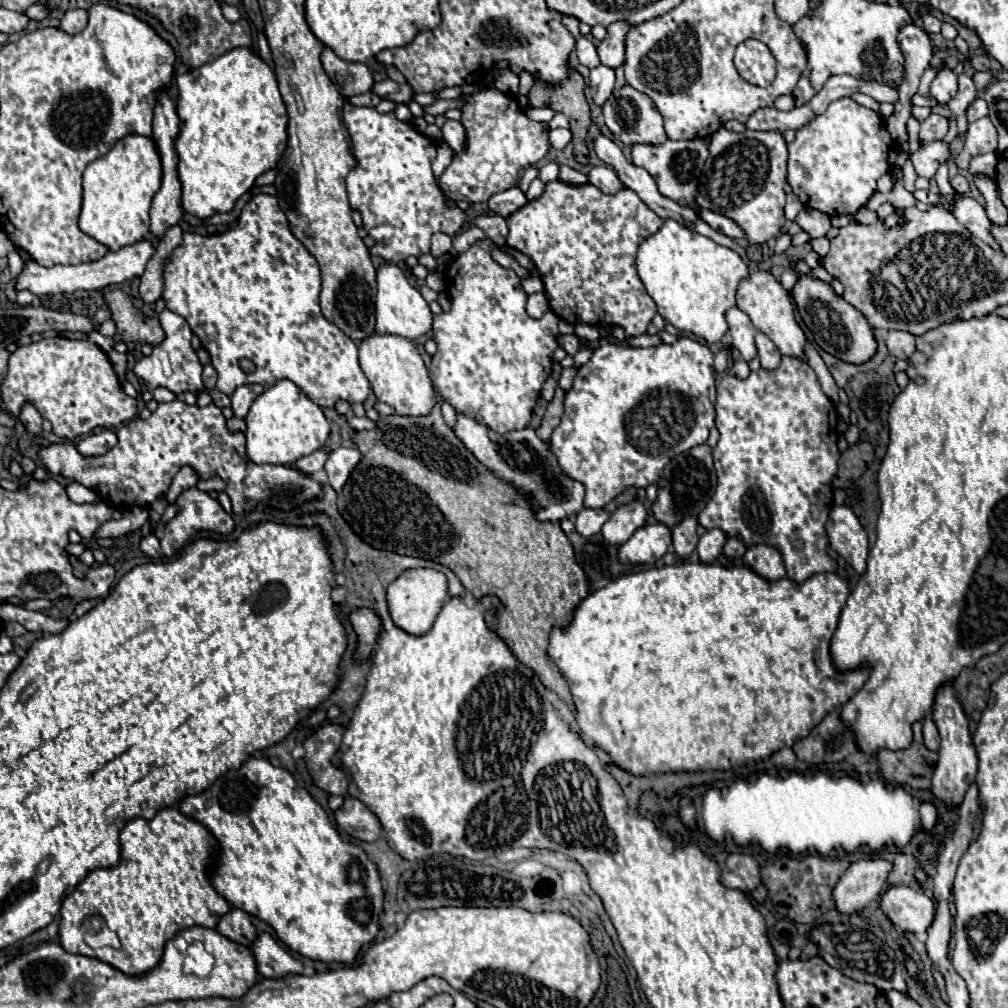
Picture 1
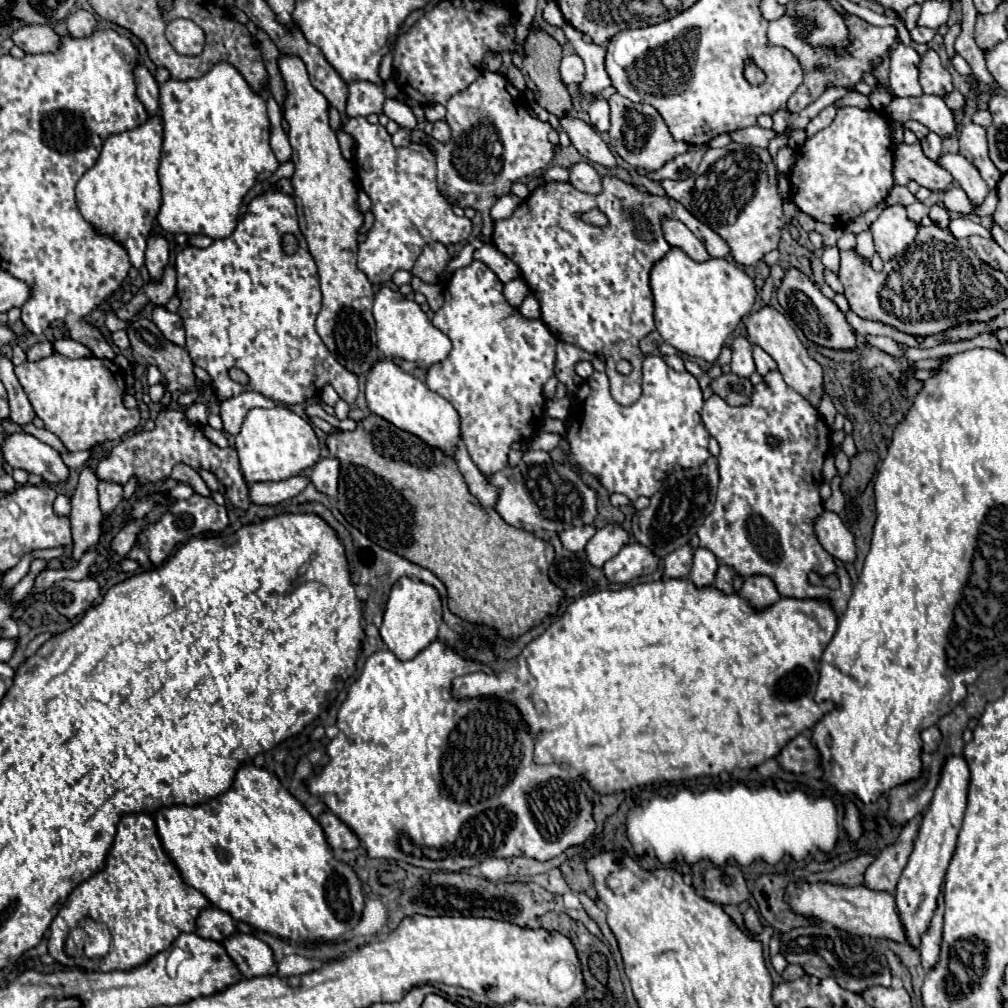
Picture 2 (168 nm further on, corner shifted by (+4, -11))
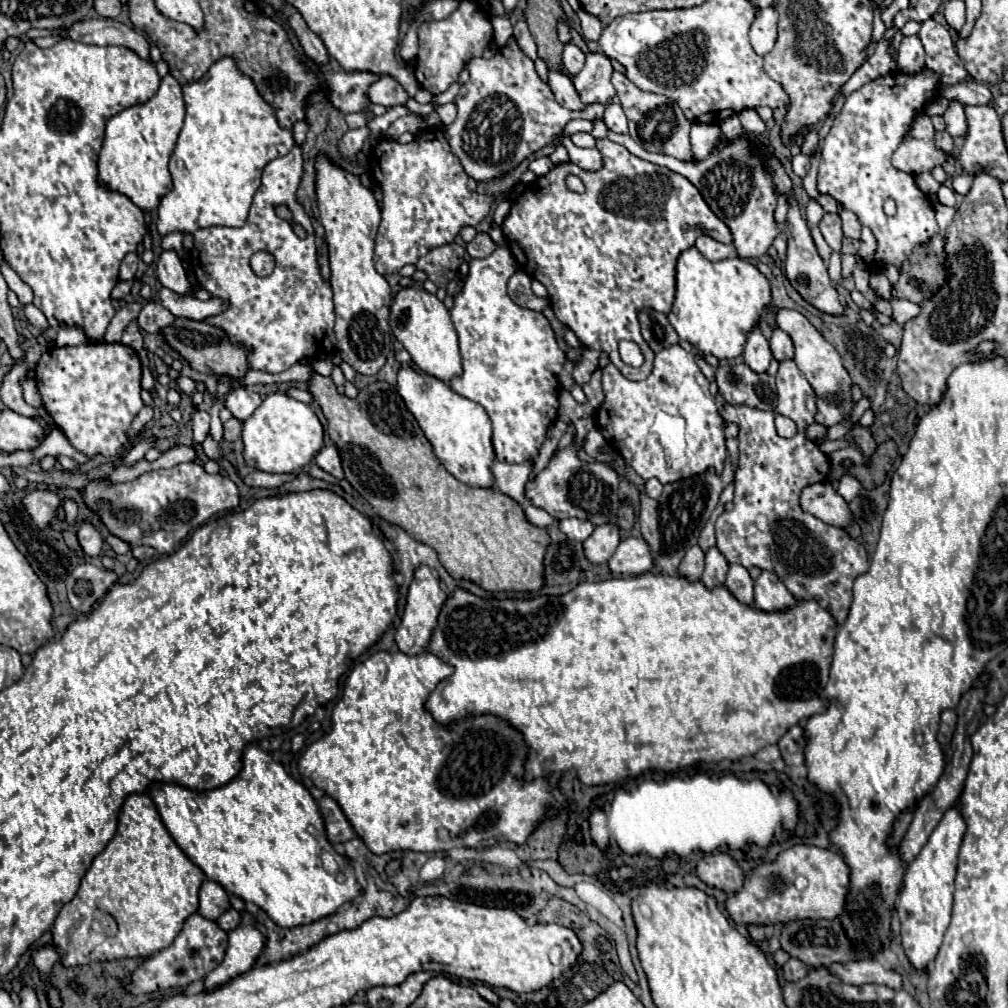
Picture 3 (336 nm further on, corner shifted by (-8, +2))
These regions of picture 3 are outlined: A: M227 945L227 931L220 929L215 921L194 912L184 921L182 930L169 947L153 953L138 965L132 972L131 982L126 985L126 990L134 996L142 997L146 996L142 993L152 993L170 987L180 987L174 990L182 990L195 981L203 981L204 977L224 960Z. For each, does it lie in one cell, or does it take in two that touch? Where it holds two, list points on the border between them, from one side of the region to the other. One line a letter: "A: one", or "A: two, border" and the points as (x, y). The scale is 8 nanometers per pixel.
A: one

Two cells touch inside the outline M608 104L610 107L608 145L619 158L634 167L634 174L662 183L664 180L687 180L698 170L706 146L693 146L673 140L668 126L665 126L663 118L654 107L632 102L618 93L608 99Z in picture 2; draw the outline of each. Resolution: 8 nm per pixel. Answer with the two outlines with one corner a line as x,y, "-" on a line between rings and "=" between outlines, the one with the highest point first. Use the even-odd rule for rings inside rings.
615,93
608,99
610,107
610,135
608,145
634,169
659,170
671,158
688,153
689,144
672,139
668,126
658,111
648,104
632,102
629,98
=
689,145
688,153
671,158
664,166
661,166
659,170
648,171
645,168
638,168
634,170
634,174
640,177
644,176
657,183
662,183
664,180
687,180
693,176
696,170
698,170
705,150
706,146
703,145

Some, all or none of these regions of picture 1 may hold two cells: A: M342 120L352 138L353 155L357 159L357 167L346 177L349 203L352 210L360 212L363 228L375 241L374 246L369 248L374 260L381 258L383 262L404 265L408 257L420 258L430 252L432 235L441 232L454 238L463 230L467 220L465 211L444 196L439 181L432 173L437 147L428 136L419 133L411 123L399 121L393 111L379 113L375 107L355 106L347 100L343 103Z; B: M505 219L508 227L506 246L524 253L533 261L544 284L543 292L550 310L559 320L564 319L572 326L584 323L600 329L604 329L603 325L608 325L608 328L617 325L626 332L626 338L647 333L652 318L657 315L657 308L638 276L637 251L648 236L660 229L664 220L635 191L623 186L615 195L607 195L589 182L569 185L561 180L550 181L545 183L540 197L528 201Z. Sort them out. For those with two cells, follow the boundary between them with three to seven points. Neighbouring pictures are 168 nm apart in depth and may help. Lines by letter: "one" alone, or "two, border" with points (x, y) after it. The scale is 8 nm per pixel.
A: one
B: one

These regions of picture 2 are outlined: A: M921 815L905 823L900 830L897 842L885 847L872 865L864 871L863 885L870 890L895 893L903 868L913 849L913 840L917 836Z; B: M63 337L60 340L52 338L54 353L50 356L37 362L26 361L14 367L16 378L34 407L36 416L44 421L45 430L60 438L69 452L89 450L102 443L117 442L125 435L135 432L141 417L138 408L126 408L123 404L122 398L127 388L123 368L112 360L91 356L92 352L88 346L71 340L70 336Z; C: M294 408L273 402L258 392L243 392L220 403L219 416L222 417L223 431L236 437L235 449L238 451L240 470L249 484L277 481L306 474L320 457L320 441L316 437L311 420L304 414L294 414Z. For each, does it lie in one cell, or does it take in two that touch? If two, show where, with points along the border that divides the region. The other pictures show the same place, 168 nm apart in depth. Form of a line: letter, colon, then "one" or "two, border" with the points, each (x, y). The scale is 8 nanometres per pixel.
A: one
B: two, border (54, 353), (62, 353), (72, 358), (91, 356)
C: two, border (278, 404), (272, 407), (253, 407), (245, 415), (236, 436)

